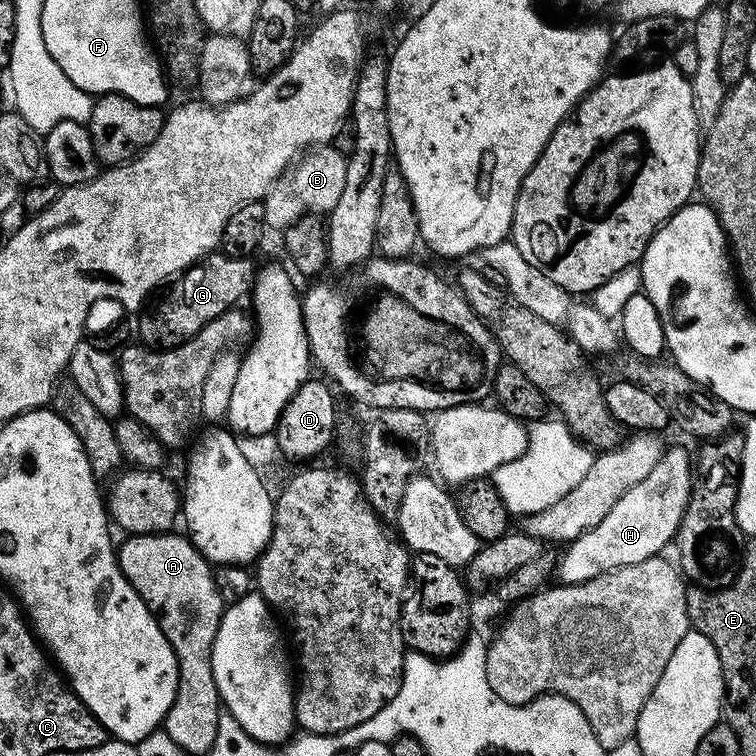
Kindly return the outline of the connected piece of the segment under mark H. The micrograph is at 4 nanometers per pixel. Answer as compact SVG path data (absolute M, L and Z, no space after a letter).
M682 446L667 447L662 458L646 478L622 494L613 509L593 530L572 540L556 564L556 576L563 584L581 584L622 565L637 565L659 555L680 528L692 492L694 468L692 454Z

